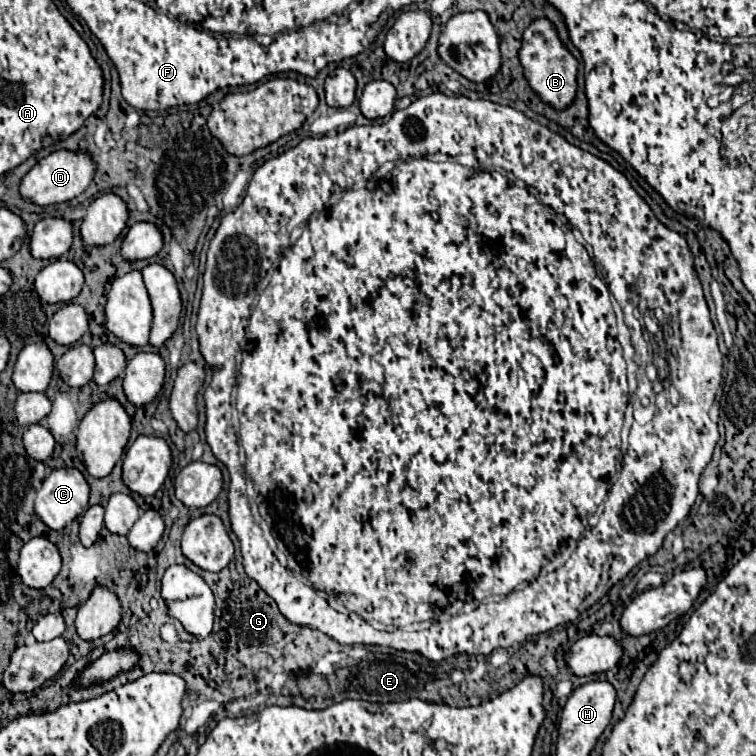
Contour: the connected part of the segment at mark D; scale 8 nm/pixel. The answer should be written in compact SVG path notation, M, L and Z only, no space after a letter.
M58 150L42 158L34 168L30 168L30 172L20 182L20 196L38 206L54 206L80 196L88 188L92 178L94 178L94 162L90 160L90 156L80 152Z

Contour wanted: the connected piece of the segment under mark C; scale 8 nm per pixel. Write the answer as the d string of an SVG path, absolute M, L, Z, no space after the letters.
M58 468L44 478L36 492L34 512L50 530L58 532L84 512L88 494L90 488L80 470Z

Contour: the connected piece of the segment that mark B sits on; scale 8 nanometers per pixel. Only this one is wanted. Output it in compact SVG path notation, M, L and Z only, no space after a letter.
M546 18L534 20L522 36L522 46L518 50L520 64L524 68L524 78L528 80L534 94L548 106L556 110L566 110L576 100L576 72L578 72L578 60L562 46L556 30Z

